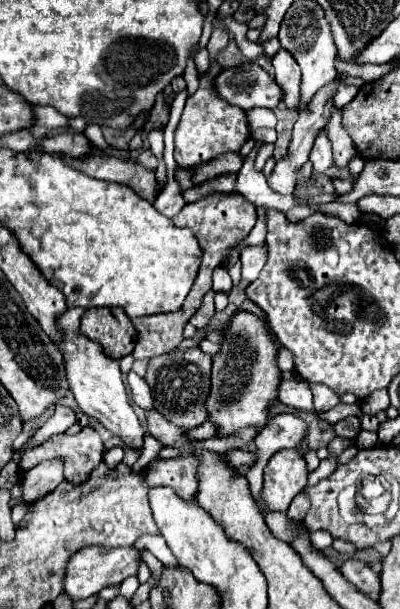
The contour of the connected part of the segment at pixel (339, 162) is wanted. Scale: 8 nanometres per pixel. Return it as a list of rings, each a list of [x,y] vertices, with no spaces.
[[[336,111],[336,115],[332,117],[332,121],[326,125],[328,131],[328,139],[332,141],[332,153],[334,153],[334,165],[338,169],[346,169],[348,171],[348,163],[358,155],[354,141],[348,137],[348,133],[344,131],[342,123],[340,123],[340,113]]]

